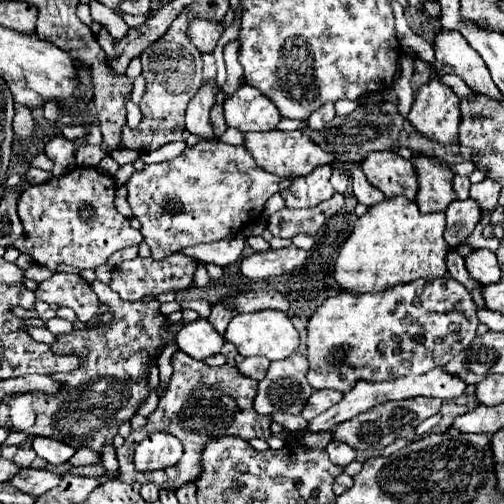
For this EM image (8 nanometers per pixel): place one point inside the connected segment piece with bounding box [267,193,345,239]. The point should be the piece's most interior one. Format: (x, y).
(288, 222)

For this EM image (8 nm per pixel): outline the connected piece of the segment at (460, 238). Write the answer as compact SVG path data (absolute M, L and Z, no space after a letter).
M453 201L447 209L447 227L445 241L449 247L459 247L481 221L481 207L477 201Z

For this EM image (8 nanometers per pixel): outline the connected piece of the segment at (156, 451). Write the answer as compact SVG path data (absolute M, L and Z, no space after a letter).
M153 433L135 449L135 467L139 471L155 471L175 465L183 455L183 445L169 433Z

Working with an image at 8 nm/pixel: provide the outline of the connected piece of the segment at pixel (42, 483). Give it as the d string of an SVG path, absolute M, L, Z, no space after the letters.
M21 469L13 479L11 485L23 493L29 493L33 497L43 495L45 491L53 489L59 485L59 475L53 471L45 471L45 469Z

